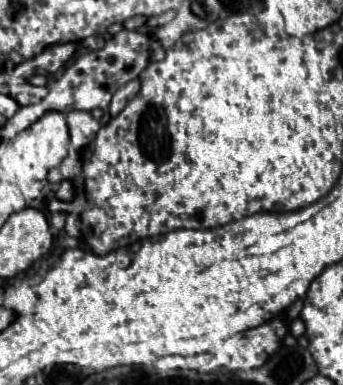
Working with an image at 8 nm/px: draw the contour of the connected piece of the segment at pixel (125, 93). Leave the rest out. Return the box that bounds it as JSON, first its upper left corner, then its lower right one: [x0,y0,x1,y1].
[110,80,140,116]

